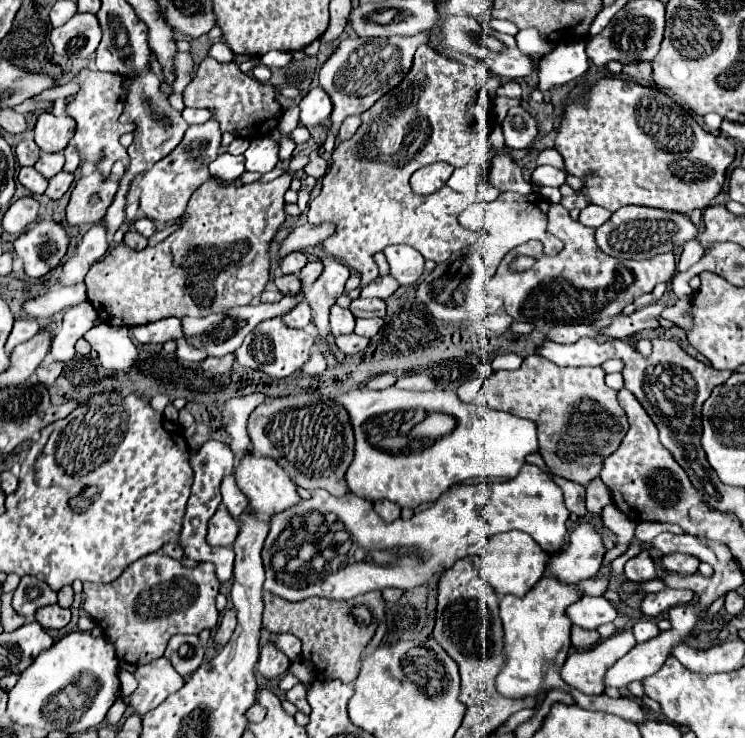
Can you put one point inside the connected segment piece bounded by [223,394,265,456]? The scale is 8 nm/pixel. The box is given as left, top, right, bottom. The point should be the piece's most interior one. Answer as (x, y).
(236, 412)

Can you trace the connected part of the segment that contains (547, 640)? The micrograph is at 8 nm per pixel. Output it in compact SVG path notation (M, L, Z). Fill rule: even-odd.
M545 574L535 588L525 594L523 598L517 596L505 596L501 600L501 620L503 620L503 628L505 628L505 656L507 656L507 664L501 670L501 674L497 676L497 690L503 696L509 698L523 698L527 694L539 696L541 690L551 690L551 688L563 688L569 690L567 684L559 678L559 666L563 664L563 654L569 654L571 650L571 640L569 640L569 630L571 630L571 622L567 616L567 608L577 602L583 596L583 590L577 584L565 584L561 580L557 580L553 574ZM543 660L553 660L553 668L549 668L543 674Z

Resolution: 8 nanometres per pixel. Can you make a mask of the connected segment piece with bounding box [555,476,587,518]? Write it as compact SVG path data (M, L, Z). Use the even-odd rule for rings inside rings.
M555 476L555 482L561 486L563 494L565 494L565 506L569 508L569 512L575 512L577 516L585 516L587 510L585 510L585 486L581 484L575 484L571 480L565 480L565 478L559 478Z

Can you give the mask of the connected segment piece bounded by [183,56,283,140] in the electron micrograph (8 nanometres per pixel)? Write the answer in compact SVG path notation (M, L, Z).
M205 58L197 70L197 76L183 92L185 106L189 108L211 108L215 118L221 122L221 130L231 132L237 138L265 138L279 124L283 114L281 104L275 100L275 88L263 84L239 70L237 64L221 64L213 58Z

